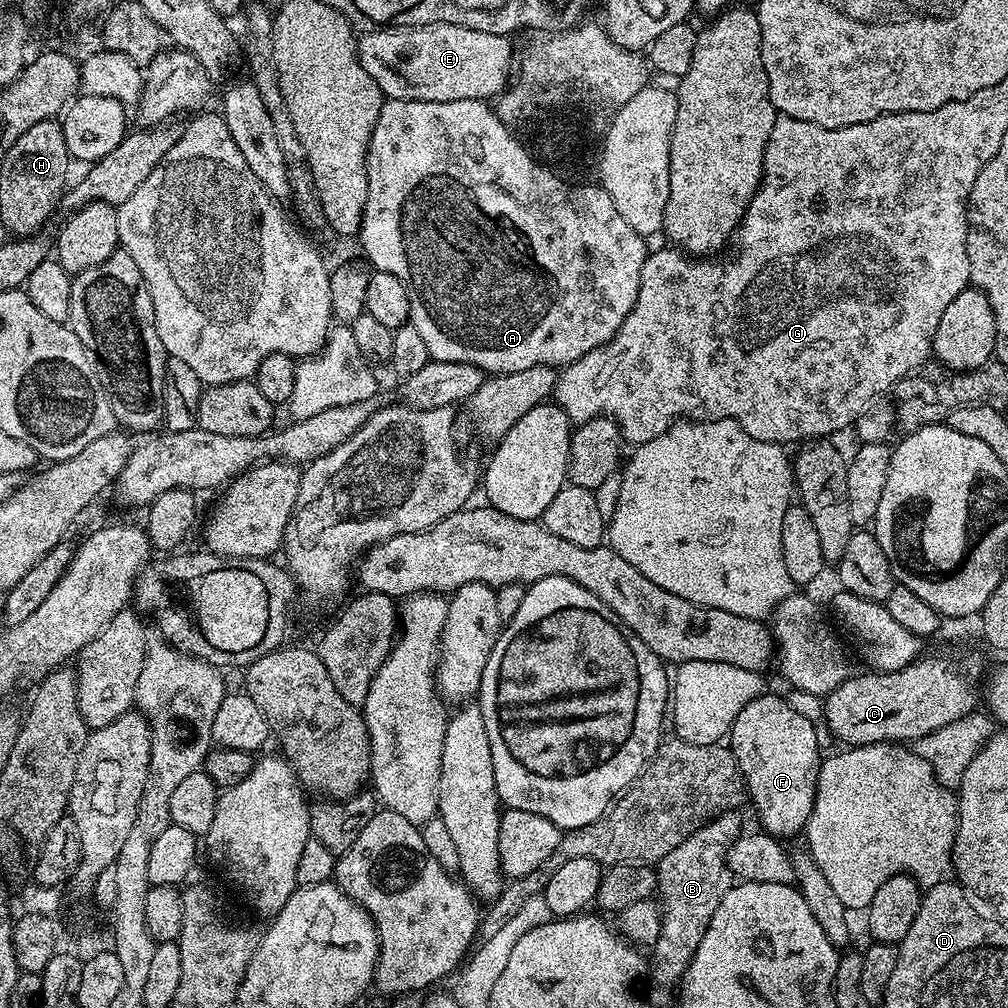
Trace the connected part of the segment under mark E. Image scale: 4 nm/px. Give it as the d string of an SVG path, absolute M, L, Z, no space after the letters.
M401 23L401 28L392 28L396 26L376 26L370 32L363 33L359 37L356 53L360 55L360 61L365 70L378 82L378 86L384 91L385 97L390 100L421 100L422 102L458 102L459 100L482 100L491 101L500 95L510 83L510 77L514 72L514 56L512 60L512 40L506 36L498 34L482 34L482 30L470 30L461 24L412 24Z

